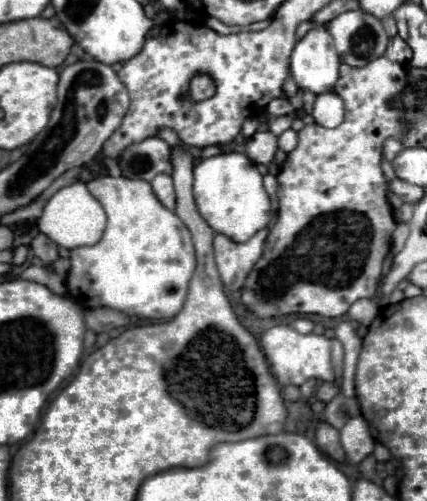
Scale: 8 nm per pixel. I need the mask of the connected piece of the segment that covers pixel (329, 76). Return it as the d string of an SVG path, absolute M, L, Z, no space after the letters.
M313 28L301 38L291 54L291 76L301 90L325 94L339 78L339 54L325 28Z

